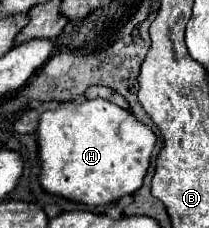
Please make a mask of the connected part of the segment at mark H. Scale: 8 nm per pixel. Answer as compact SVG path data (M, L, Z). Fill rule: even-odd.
M91 99L77 105L61 103L59 109L45 111L37 127L37 141L45 191L85 205L107 205L143 185L157 137L131 111L107 99Z

